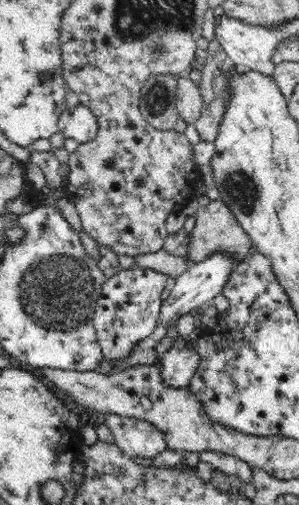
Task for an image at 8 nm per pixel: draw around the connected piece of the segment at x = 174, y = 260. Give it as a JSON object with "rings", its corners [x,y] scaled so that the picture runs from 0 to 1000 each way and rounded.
{"rings":[[[518,497],[452,509],[465,531],[518,535],[559,547],[559,552],[589,554],[615,537],[629,535],[625,511],[602,499],[565,503],[552,497]]]}

